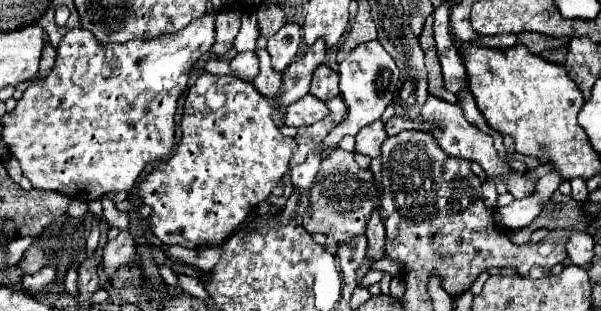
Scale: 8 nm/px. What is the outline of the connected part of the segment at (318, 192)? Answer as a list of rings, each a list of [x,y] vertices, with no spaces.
[[[334,148],[320,164],[320,172],[310,188],[310,206],[304,214],[302,226],[308,234],[332,236],[336,244],[346,244],[348,240],[366,234],[366,222],[378,208],[378,186],[370,168],[360,168],[352,152]]]

